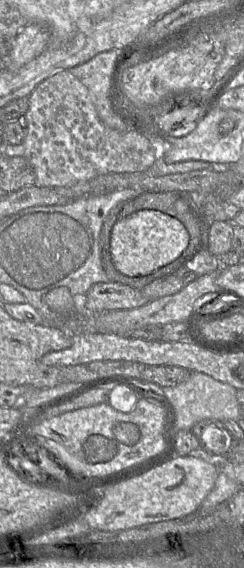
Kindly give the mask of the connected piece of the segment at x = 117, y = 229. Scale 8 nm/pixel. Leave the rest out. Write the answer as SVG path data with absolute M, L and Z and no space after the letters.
M144 209L118 221L110 235L110 254L114 267L123 275L140 277L153 273L178 259L189 245L186 227L175 217Z

